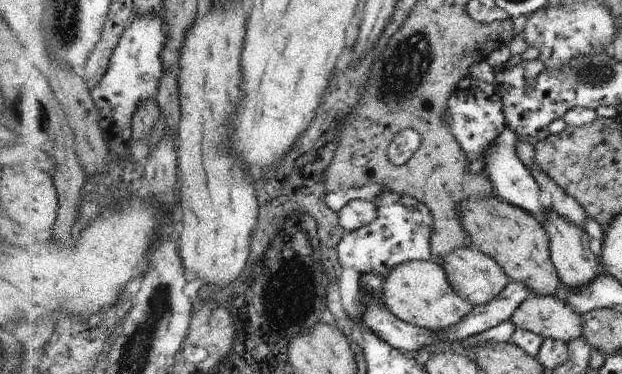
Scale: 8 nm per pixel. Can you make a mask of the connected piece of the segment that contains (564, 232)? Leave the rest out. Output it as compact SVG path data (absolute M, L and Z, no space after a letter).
M549 207L545 223L543 223L548 235L551 237L552 263L559 273L562 286L567 290L579 290L583 286L590 285L600 275L598 258L591 252L588 233L583 228L575 227L564 217Z

